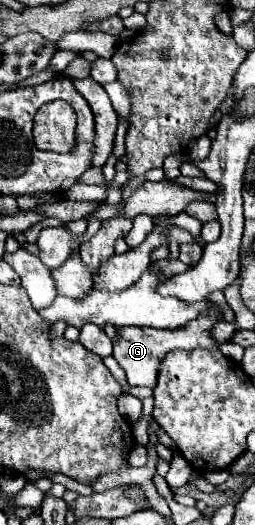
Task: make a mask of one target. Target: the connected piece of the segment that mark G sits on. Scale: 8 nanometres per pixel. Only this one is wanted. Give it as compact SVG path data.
M215 315L195 319L187 323L187 327L179 327L175 331L163 331L163 329L153 329L153 327L123 327L119 329L119 335L113 343L113 357L117 363L123 367L127 373L129 385L137 387L155 387L157 383L157 371L159 363L165 357L165 353L173 349L197 349L197 347L217 347L217 343L209 337L209 329L217 323Z

